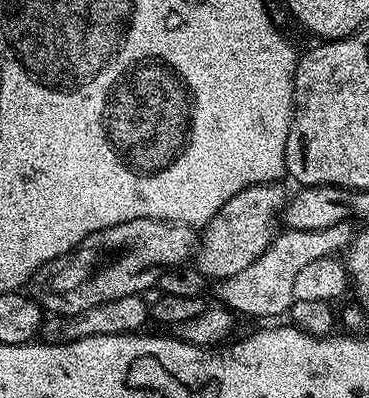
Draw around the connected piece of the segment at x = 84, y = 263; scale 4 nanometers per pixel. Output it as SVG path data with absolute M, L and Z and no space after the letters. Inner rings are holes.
M134 218L130 222L122 222L118 226L110 226L90 234L77 248L64 256L54 258L49 264L42 265L34 277L37 292L35 295L41 309L58 316L73 316L82 310L102 306L102 302L114 302L114 298L138 296L147 293L147 288L155 289L160 283L161 274L170 271L171 268L187 265L193 259L197 247L197 233L186 224Z

